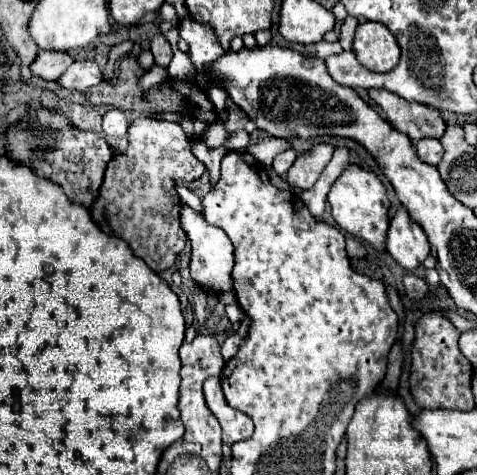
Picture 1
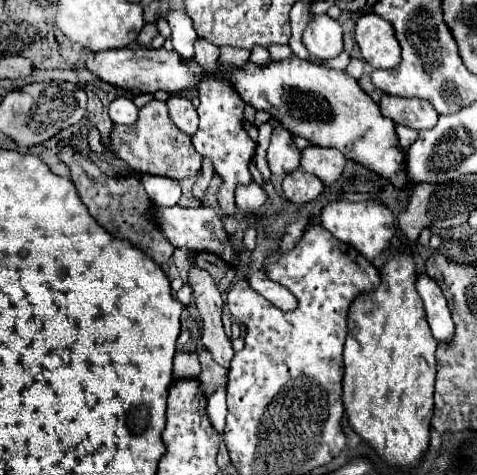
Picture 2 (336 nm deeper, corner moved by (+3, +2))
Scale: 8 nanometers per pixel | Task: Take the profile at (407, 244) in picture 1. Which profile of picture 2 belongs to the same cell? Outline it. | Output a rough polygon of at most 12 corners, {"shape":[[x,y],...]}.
{"shape":[[426,272],[416,278],[436,340],[450,340],[454,322],[446,298]]}

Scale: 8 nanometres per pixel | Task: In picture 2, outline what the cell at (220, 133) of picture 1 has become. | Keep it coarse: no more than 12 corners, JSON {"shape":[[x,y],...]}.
{"shape":[[150,100],[110,144],[132,170],[184,180],[200,172],[192,138]]}

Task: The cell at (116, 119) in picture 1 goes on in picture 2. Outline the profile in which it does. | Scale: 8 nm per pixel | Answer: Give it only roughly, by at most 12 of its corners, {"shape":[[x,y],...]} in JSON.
{"shape":[[116,98],[110,108],[114,124],[134,124],[138,108],[130,98]]}

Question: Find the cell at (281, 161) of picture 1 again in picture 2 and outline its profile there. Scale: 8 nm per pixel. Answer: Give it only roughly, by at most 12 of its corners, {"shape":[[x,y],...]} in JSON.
{"shape":[[282,126],[272,132],[268,166],[272,174],[296,170],[298,148]]}

